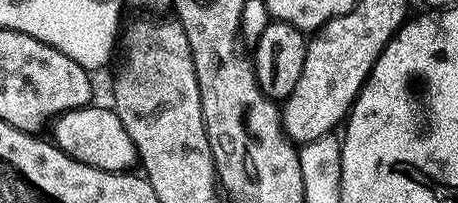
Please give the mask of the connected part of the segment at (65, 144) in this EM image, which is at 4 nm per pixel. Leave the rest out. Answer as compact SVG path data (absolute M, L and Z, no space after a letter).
M91 105L82 107L80 110L66 111L56 118L53 127L54 145L82 164L92 165L93 168L101 171L125 172L133 168L130 166L135 166L137 162L135 143L128 136L128 131L124 129L123 123L113 108Z

